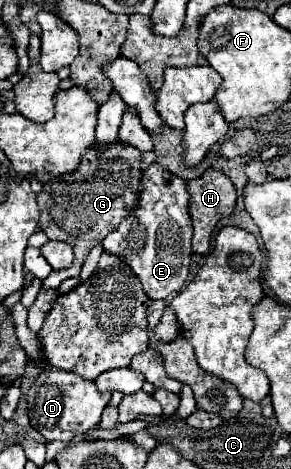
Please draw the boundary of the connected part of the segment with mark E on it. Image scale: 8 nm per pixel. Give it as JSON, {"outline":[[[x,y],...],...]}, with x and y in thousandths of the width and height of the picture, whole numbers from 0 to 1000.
{"outline":[[[526,348],[485,373],[485,407],[471,420],[471,437],[436,454],[416,480],[354,510],[361,539],[381,539],[423,552],[457,574],[457,582],[478,591],[498,625],[519,638],[574,638],[615,625],[629,603],[643,599],[649,565],[656,565],[656,501],[663,501],[656,463],[649,463],[643,441],[649,441],[649,420],[643,420],[636,386],[595,373],[588,365],[574,365],[560,352]]]}

